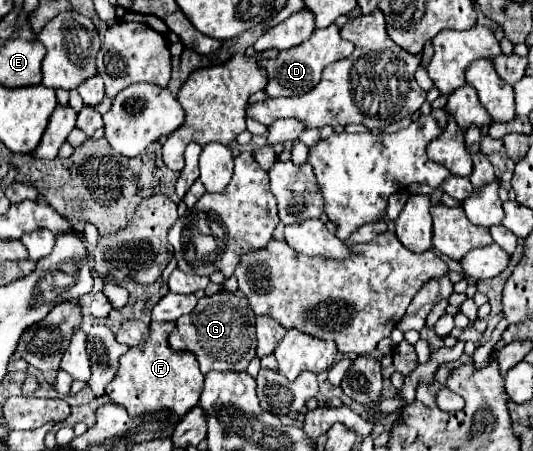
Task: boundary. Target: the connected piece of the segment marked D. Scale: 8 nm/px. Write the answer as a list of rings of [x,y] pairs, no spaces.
[[[335,24],[327,26],[327,28],[319,28],[313,32],[313,36],[289,50],[279,52],[277,58],[273,60],[263,60],[265,70],[269,74],[269,82],[265,88],[265,94],[271,98],[279,98],[279,96],[301,96],[305,92],[309,92],[311,88],[315,88],[321,80],[321,72],[335,60],[347,58],[353,52],[353,44],[343,40],[339,36],[339,28]]]

